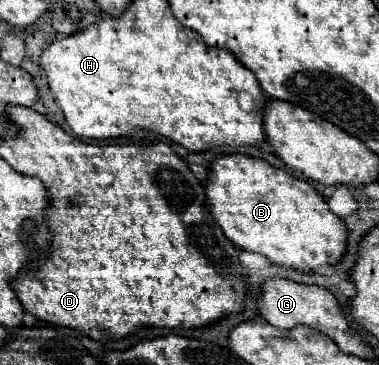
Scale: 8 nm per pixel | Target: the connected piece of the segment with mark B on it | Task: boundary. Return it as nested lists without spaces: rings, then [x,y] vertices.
[[[224,155],[212,163],[208,181],[206,181],[208,209],[216,217],[224,235],[240,249],[250,253],[264,255],[272,265],[282,269],[294,269],[302,273],[312,273],[322,265],[336,265],[346,253],[348,245],[348,227],[344,221],[334,215],[326,199],[306,181],[292,177],[290,173],[272,167],[264,159],[248,155]]]

